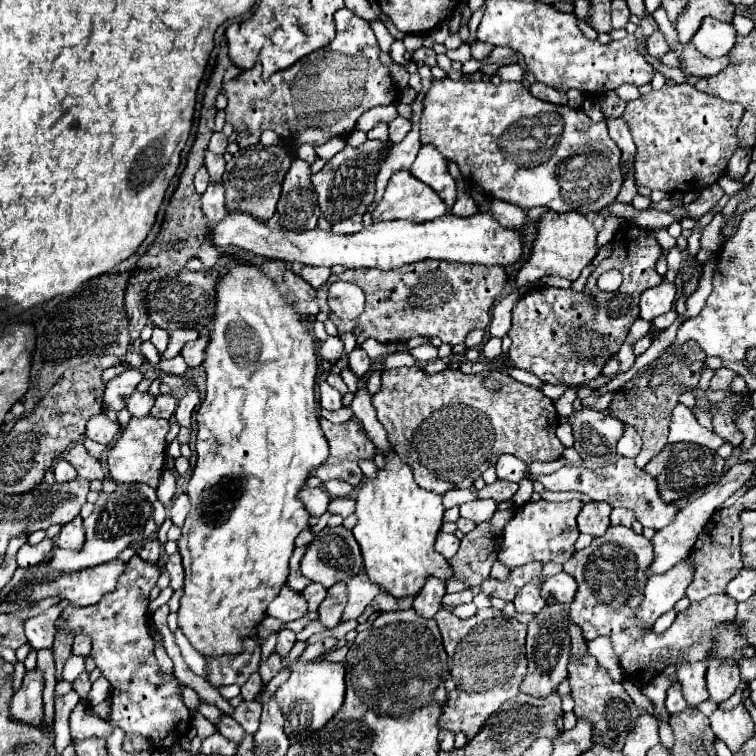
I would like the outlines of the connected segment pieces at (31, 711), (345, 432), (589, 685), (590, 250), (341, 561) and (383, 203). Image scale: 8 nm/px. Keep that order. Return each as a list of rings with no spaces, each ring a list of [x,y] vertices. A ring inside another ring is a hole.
[[[40,668],[28,670],[20,690],[14,694],[10,702],[12,718],[26,724],[40,724],[42,720],[42,690],[44,690],[44,676]]]
[[[320,418],[320,426],[328,440],[330,456],[320,468],[316,468],[316,472],[312,472],[312,476],[318,476],[322,482],[336,478],[358,486],[364,480],[364,474],[358,468],[358,460],[374,456],[372,440],[368,440],[356,418],[342,424]]]
[[[586,652],[582,658],[574,658],[570,654],[568,662],[568,672],[570,672],[570,694],[574,698],[574,714],[578,718],[588,718],[592,722],[594,730],[594,742],[602,742],[612,750],[622,750],[626,734],[634,728],[638,708],[632,702],[632,698],[626,694],[624,686],[616,680],[610,678],[610,674],[598,666],[596,658]]]
[[[546,212],[536,222],[536,238],[532,244],[532,252],[516,276],[516,286],[518,288],[526,286],[544,276],[564,276],[574,282],[594,256],[596,256],[596,230],[582,214]]]
[[[326,526],[320,534],[316,534],[316,538],[308,544],[306,554],[302,556],[300,562],[300,572],[312,582],[320,582],[324,588],[330,588],[332,584],[354,576],[356,572],[360,572],[360,568],[362,568],[360,546],[354,540],[352,532],[346,530],[344,526],[336,526],[336,528]]]
[[[396,172],[388,180],[384,198],[378,202],[372,212],[374,222],[380,220],[412,220],[412,222],[428,222],[436,220],[436,216],[444,216],[448,212],[446,204],[432,192],[430,186],[420,184],[410,172]]]

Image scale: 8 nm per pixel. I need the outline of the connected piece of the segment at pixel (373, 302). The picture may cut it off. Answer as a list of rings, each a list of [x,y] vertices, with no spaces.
[[[420,260],[420,264],[404,264],[404,268],[396,268],[390,272],[384,270],[346,270],[334,278],[352,282],[360,286],[366,294],[366,310],[358,320],[352,322],[336,322],[340,332],[350,332],[354,326],[362,328],[358,336],[358,344],[366,338],[376,338],[378,342],[408,342],[416,336],[434,338],[438,336],[442,342],[460,344],[466,334],[472,330],[484,330],[490,324],[490,308],[494,300],[500,296],[506,284],[506,272],[502,266],[480,266],[480,264],[460,264],[460,262],[440,262],[440,260]]]

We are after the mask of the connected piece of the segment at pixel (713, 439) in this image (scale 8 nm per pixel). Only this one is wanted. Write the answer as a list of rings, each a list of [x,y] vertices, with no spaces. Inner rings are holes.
[[[678,404],[670,416],[668,444],[678,444],[678,442],[692,442],[692,444],[700,444],[700,446],[706,446],[712,450],[718,450],[724,444],[724,440],[720,436],[702,428],[696,422],[692,410],[686,408],[684,404]]]

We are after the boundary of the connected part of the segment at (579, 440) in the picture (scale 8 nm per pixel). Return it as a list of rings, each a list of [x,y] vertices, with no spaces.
[[[582,406],[582,410],[574,410],[568,418],[562,422],[568,422],[572,426],[572,436],[574,436],[574,448],[580,454],[582,460],[590,462],[606,462],[616,456],[616,442],[622,436],[622,422],[612,418],[608,412],[600,412],[588,406]]]

